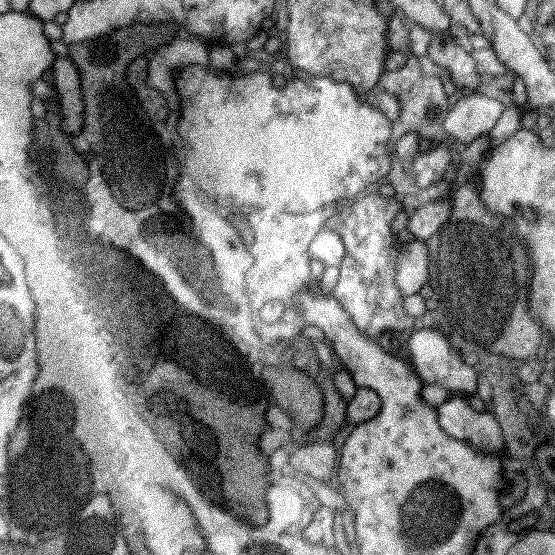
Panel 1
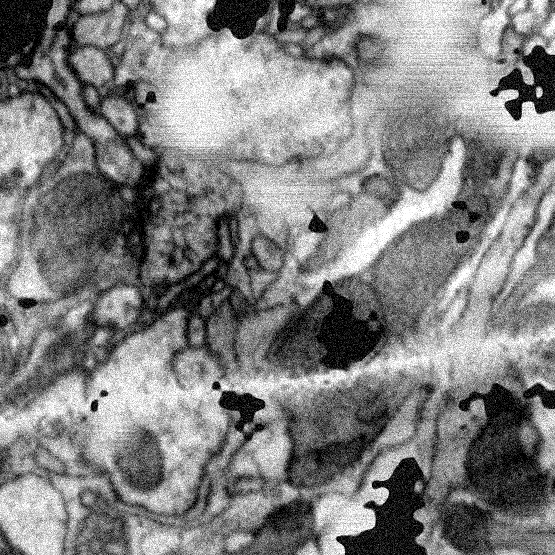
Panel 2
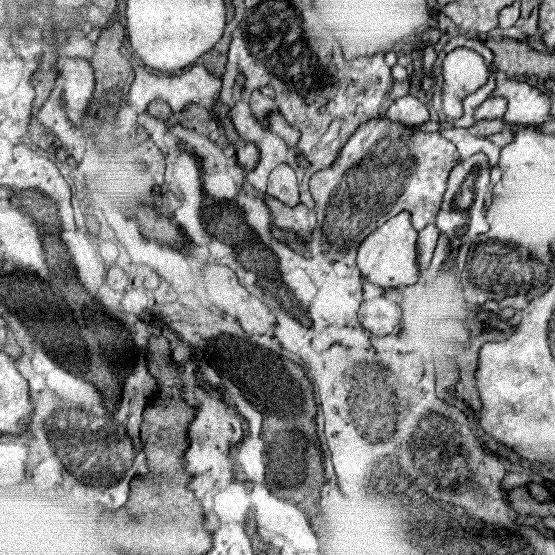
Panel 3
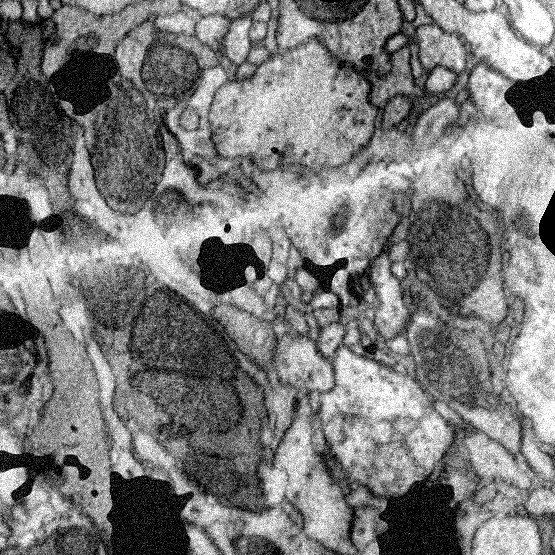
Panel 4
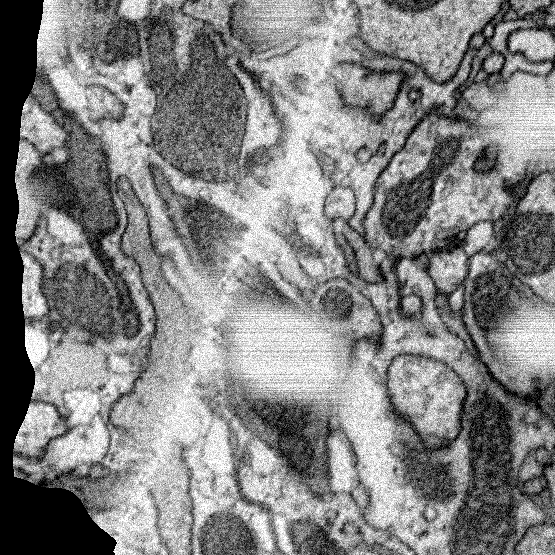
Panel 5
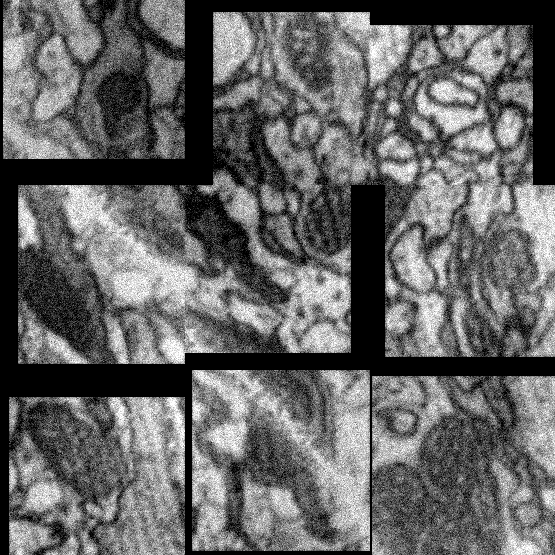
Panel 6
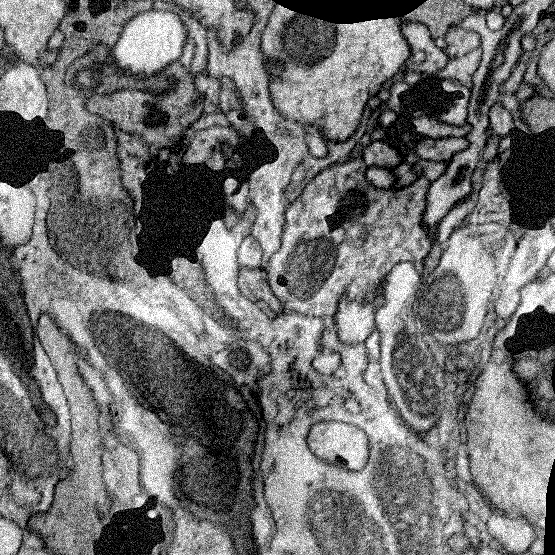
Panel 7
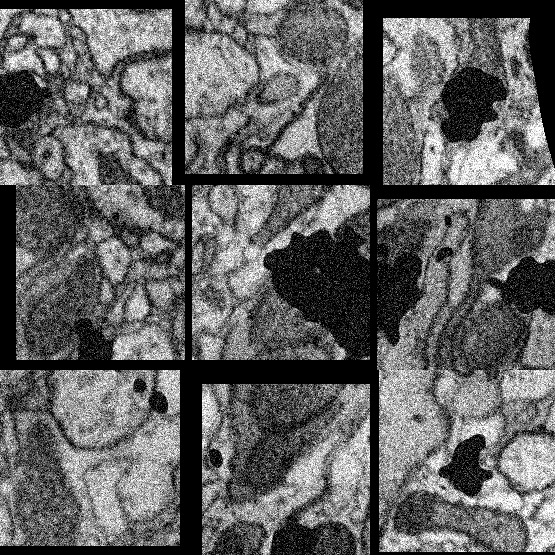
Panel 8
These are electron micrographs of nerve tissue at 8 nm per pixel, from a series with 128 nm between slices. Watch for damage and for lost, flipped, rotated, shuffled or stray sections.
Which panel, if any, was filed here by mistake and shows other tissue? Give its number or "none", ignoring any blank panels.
none

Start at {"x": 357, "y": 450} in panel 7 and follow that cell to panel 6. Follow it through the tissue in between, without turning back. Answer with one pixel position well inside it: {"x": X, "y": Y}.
{"x": 403, "y": 422}

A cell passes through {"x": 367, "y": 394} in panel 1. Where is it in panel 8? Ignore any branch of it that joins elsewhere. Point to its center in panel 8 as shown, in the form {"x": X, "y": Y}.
{"x": 204, "y": 308}

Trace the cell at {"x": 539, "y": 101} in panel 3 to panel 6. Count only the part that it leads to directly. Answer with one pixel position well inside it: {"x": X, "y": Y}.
{"x": 507, "y": 130}

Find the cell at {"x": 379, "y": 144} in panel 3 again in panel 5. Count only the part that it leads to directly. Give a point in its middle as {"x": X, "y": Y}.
{"x": 427, "y": 199}

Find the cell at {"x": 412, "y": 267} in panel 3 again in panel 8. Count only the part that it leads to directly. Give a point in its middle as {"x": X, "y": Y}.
{"x": 115, "y": 257}

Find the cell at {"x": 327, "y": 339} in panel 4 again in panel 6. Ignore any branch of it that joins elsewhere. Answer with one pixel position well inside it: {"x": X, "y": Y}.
{"x": 396, "y": 319}

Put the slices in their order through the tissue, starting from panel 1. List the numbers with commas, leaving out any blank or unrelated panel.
1, 2, 4, 8, 5, 7, 6, 3

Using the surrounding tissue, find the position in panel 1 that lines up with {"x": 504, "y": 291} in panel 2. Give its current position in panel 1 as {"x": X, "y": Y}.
{"x": 36, "y": 298}

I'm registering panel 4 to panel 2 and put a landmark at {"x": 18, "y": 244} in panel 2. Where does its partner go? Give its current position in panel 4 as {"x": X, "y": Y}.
{"x": 502, "y": 271}

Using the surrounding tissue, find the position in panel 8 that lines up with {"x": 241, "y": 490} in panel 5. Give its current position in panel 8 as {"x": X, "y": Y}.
{"x": 309, "y": 506}

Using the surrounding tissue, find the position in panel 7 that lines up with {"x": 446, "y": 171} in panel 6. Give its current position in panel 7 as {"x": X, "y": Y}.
{"x": 429, "y": 178}

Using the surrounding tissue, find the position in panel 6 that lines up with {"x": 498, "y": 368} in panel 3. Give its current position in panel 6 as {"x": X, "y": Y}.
{"x": 507, "y": 382}

